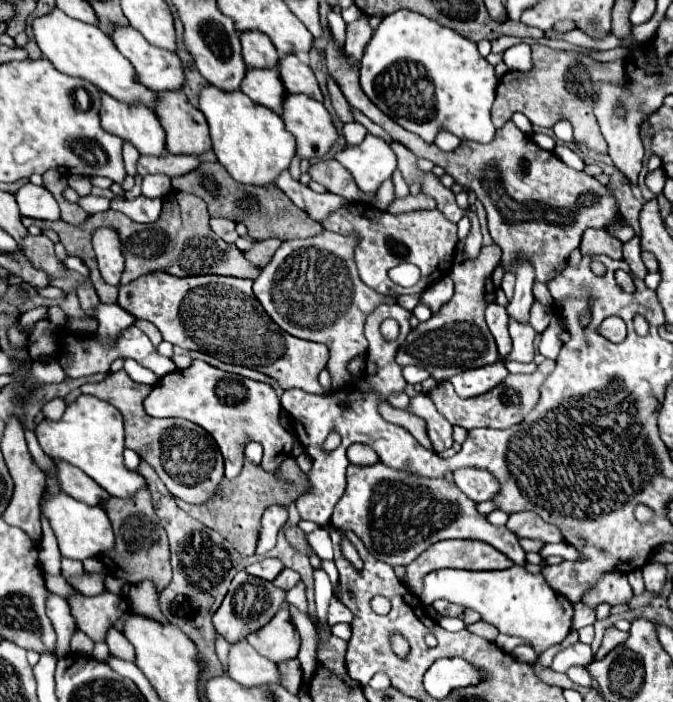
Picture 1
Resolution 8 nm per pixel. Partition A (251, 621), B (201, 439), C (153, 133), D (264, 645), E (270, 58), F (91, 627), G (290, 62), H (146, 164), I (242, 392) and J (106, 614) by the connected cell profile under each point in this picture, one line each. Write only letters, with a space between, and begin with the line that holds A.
A
B
C
D
E
F J
G
H
I

